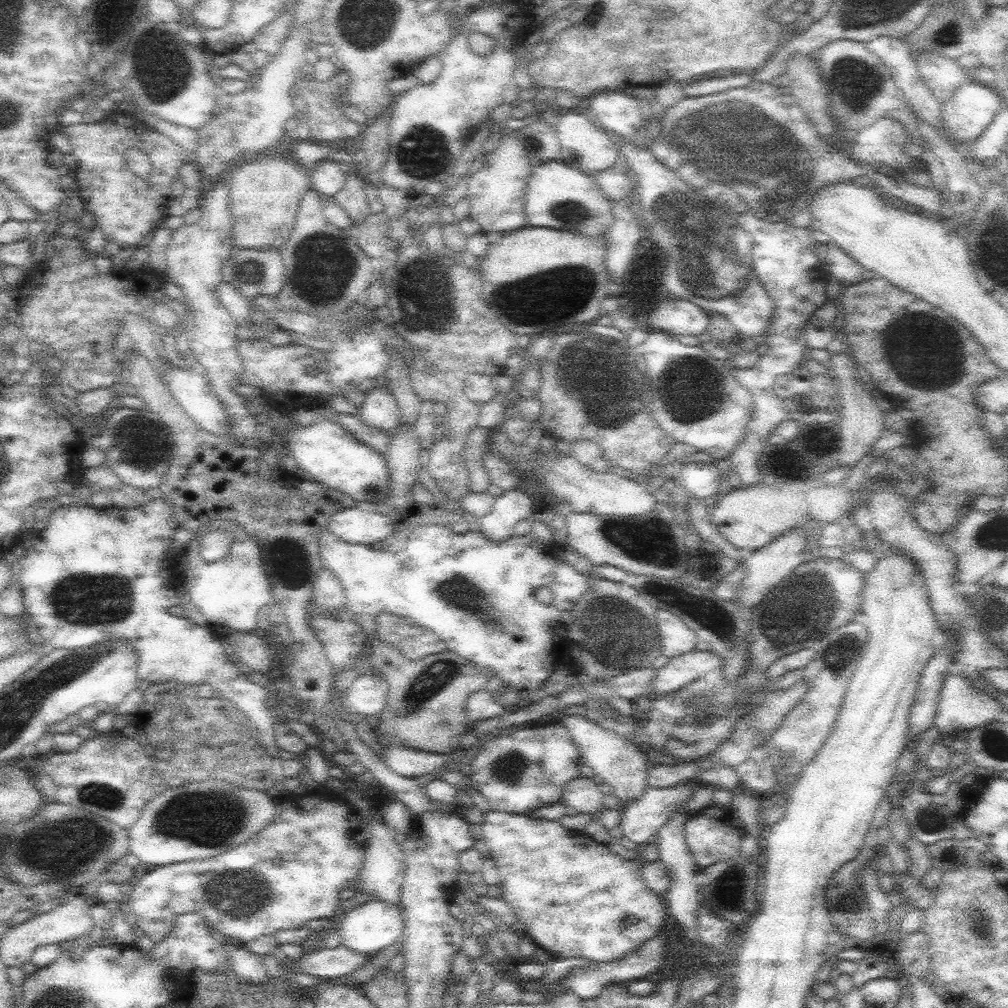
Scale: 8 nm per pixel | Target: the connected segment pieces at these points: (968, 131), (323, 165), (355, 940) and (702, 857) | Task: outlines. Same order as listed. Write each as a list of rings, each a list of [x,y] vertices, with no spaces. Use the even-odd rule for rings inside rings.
[[[973,82],[960,86],[954,96],[946,104],[942,104],[941,110],[945,129],[953,138],[951,142],[954,148],[960,143],[978,140],[1005,105],[1002,94],[993,85]]]
[[[329,157],[320,160],[311,170],[313,188],[324,197],[334,197],[343,189],[346,173],[340,168],[340,162]]]
[[[370,900],[342,915],[340,921],[336,922],[334,926],[334,932],[340,934],[342,946],[346,946],[354,952],[360,952],[360,954],[374,956],[380,950],[384,950],[402,939],[405,931],[404,918],[402,908],[388,904],[388,902],[380,902],[380,900]]]
[[[731,803],[713,804],[699,812],[693,812],[685,822],[685,835],[698,869],[705,869],[721,860],[740,856],[742,839],[748,834],[744,829],[745,826],[746,824],[738,817],[738,812],[732,808]]]

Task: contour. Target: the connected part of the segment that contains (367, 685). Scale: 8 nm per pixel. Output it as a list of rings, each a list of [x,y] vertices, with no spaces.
[[[371,671],[359,674],[343,695],[344,706],[352,713],[376,721],[387,703],[389,688],[386,681]]]

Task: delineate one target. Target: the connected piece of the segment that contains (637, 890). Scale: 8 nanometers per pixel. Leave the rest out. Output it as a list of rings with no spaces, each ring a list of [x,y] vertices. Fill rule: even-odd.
[[[491,810],[483,818],[480,827],[479,837],[484,839],[484,842],[489,846],[489,858],[494,860],[499,871],[500,880],[497,886],[500,887],[501,898],[510,905],[515,918],[521,924],[524,924],[526,938],[532,941],[537,948],[552,952],[552,956],[560,956],[560,958],[585,958],[596,963],[612,963],[638,951],[638,948],[644,946],[648,940],[654,939],[665,929],[666,920],[668,920],[666,897],[665,895],[656,894],[650,889],[650,886],[646,887],[642,877],[643,863],[639,858],[633,860],[624,859],[617,853],[612,852],[606,843],[597,841],[584,831],[568,830],[560,821],[546,820],[546,818],[540,818],[534,814],[516,814]]]

